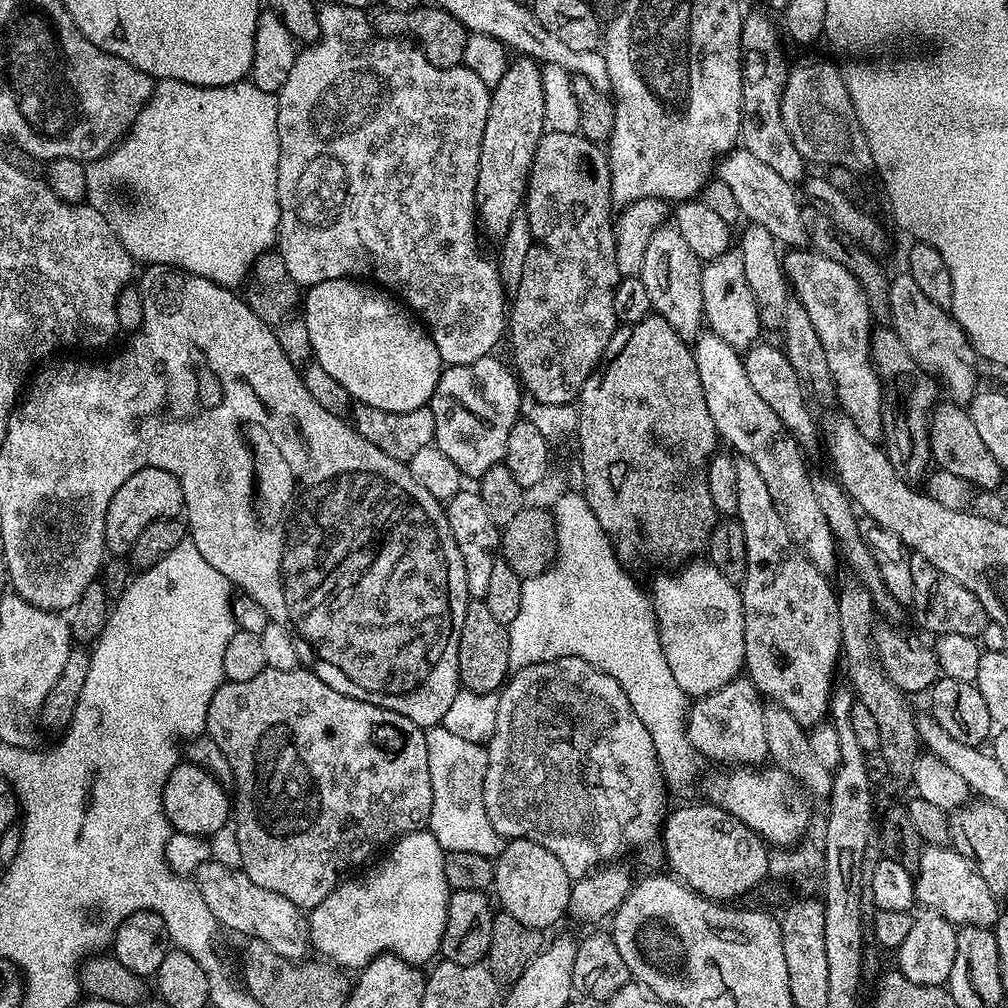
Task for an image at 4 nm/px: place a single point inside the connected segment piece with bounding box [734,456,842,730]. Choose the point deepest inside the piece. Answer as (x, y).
(791, 624)

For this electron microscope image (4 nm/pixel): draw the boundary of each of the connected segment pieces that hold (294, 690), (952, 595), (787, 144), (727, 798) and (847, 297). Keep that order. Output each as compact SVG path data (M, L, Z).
M303 666L294 670L274 670L267 667L262 670L262 674L258 674L258 678L250 678L250 682L230 680L221 684L214 698L210 698L206 734L214 742L218 742L222 754L226 754L230 761L230 770L234 770L234 827L242 853L240 868L246 878L250 878L250 882L262 886L262 890L282 894L282 898L286 898L301 910L311 910L318 906L318 902L329 896L349 873L367 865L373 859L372 851L375 848L383 849L406 834L421 831L430 818L434 790L430 790L430 761L426 759L425 729L394 710L386 710L382 706L374 706L370 702L338 694L338 690L326 686L322 678L318 678Z
M913 555L910 562L910 570L914 577L914 598L911 607L916 608L916 620L925 628L932 632L933 637L942 634L966 634L973 638L980 638L985 630L989 619L982 602L966 586L954 582L942 570L930 566L926 558Z
M748 12L742 22L742 42L740 43L740 65L742 66L742 110L740 111L739 143L754 158L759 158L770 170L775 170L786 182L795 185L806 176L806 161L798 154L797 147L790 140L786 126L782 122L782 90L790 60L784 57L784 48L780 45L781 29L767 16L769 13Z
M736 766L728 771L720 770L708 786L712 794L711 803L719 804L734 814L734 818L750 826L750 830L754 830L769 845L800 844L812 823L814 809L808 805L809 797L789 772L783 772L778 767Z
M792 250L783 257L784 275L788 277L791 291L806 306L806 314L810 314L810 322L814 322L814 330L818 330L818 338L822 341L822 350L826 350L826 363L830 366L834 396L840 399L842 412L853 420L858 430L872 441L879 441L884 432L884 400L886 388L882 378L872 365L872 330L874 321L872 311L866 302L866 294L860 283L834 258L826 258L815 250Z

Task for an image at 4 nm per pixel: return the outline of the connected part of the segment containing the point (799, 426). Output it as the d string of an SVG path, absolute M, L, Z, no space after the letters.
M757 342L743 353L746 378L750 378L750 386L754 386L762 402L766 402L766 406L770 406L774 414L778 414L782 426L786 426L786 430L794 437L801 449L811 454L816 447L821 447L822 432L818 422L816 426L811 410L808 409L808 400L804 397L806 387L794 374L794 366L790 366L790 358L786 358L783 347L776 345L775 348L772 344L764 343Z

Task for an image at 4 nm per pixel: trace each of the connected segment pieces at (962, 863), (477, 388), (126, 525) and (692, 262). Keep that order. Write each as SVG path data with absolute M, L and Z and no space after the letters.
M928 846L921 851L920 863L914 872L916 898L925 909L937 912L955 926L973 924L992 928L1002 915L998 898L986 886L982 874L967 856L958 854L951 846Z
M489 354L469 364L447 365L440 373L438 386L430 401L436 431L434 443L468 478L479 478L486 474L486 470L490 470L490 466L503 461L506 454L506 438L510 438L510 430L522 416L522 385L515 371L507 363L504 365L494 357L495 355Z
M147 468L130 474L130 478L110 498L110 510L106 510L106 542L105 549L112 554L131 553L134 542L138 542L138 534L150 526L155 520L174 520L184 511L182 486L178 486L178 478L166 470Z
M665 226L654 230L654 234L650 234L650 242L646 242L646 254L642 258L642 270L639 278L650 293L653 313L666 318L666 322L670 322L670 326L680 335L681 339L687 342L695 341L696 337L701 335L702 325L704 324L704 307L702 306L703 269L704 264L694 254L694 250L690 250L690 246L686 246L682 234L678 234L678 230L674 226Z

